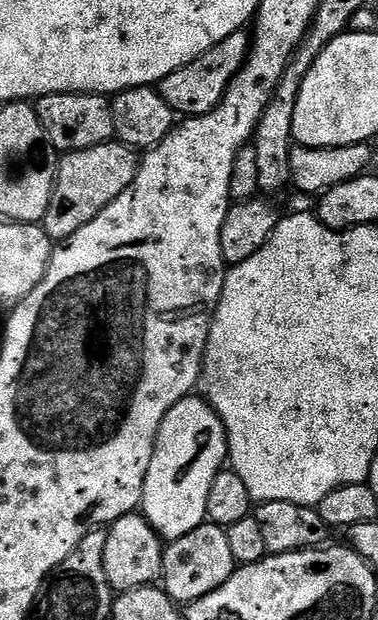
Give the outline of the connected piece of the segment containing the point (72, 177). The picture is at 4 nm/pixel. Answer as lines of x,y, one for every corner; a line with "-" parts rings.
117,141
96,145
92,149
65,152
58,160
54,196
44,220
50,240
61,241
72,237
76,229
84,229
88,221
97,217
109,203
116,201
116,197
132,185
139,162
135,148

